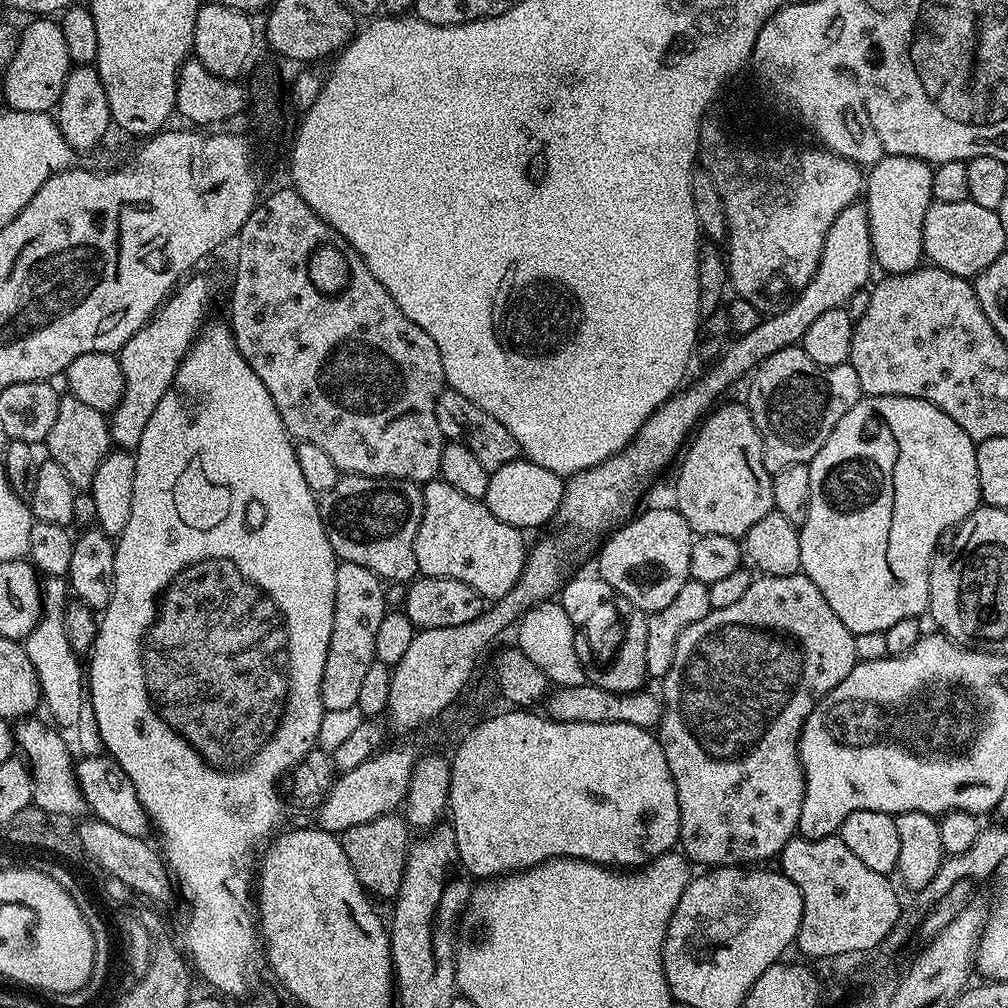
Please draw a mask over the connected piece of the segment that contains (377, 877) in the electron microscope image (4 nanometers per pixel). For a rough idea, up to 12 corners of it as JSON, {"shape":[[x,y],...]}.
{"shape":[[403,815],[350,826],[340,844],[365,892],[391,901],[410,847]]}

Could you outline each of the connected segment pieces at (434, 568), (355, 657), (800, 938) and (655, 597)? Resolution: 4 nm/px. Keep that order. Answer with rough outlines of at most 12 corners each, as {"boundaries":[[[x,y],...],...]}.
{"boundaries":[[[442,479],[412,543],[425,577],[488,602],[524,569],[525,533]],[[337,563],[325,712],[354,708],[377,663],[385,581]],[[839,835],[778,857],[802,894],[795,951],[868,952],[902,915]],[[641,511],[599,545],[598,575],[649,614],[690,579],[694,533]]]}

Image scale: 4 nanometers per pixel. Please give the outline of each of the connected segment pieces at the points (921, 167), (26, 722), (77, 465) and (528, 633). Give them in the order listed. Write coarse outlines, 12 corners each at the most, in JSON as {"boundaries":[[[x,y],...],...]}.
{"boundaries":[[[883,156],[866,172],[872,259],[906,274],[925,259],[932,169]],[[51,723],[15,725],[32,804],[49,817],[85,811],[68,744]],[[61,395],[44,446],[78,490],[111,451],[109,417]],[[560,603],[520,617],[515,643],[553,685],[585,683]]]}

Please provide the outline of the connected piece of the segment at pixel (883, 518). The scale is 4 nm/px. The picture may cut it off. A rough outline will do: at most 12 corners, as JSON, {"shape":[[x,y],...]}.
{"shape":[[864,396],[807,464],[800,572],[853,636],[928,612],[982,504],[950,414]]}

